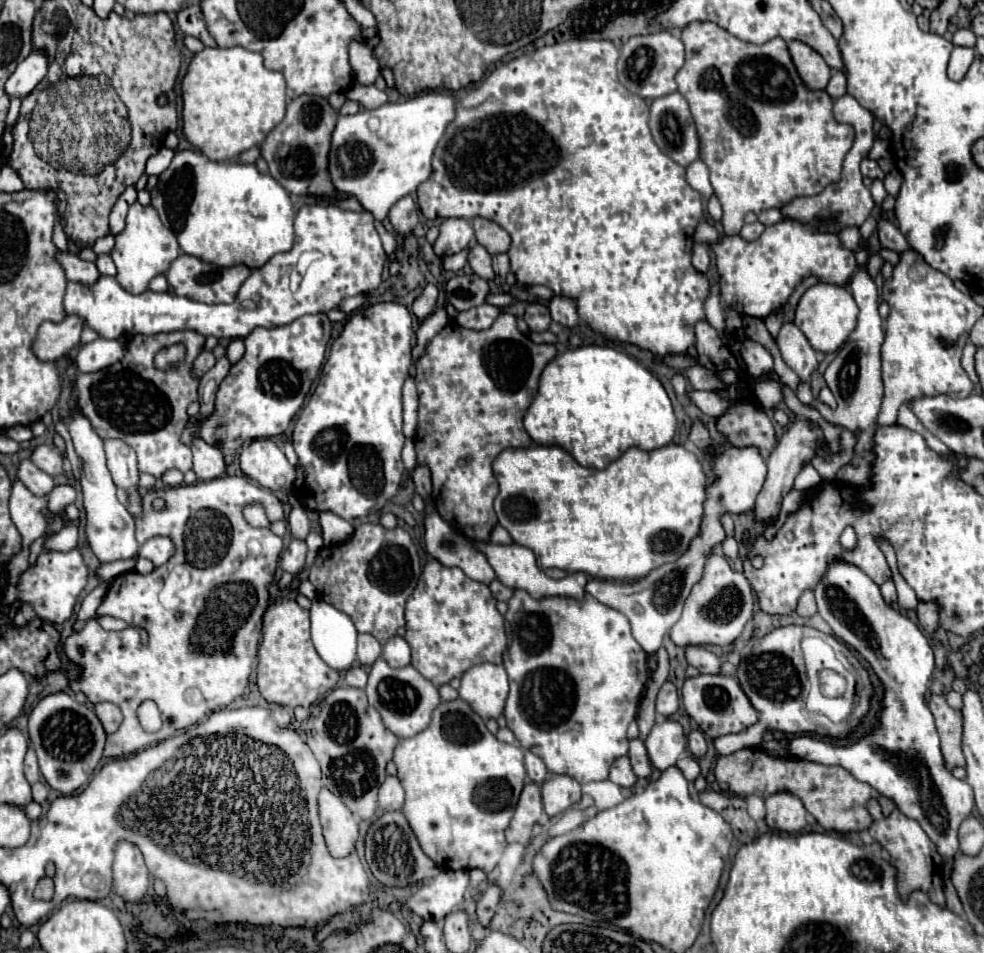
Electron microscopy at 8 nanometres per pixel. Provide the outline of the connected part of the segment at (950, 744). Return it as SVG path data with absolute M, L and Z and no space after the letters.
M932 695L928 707L936 719L936 729L942 741L942 755L948 769L964 767L966 761L962 755L962 713L952 709L942 695Z

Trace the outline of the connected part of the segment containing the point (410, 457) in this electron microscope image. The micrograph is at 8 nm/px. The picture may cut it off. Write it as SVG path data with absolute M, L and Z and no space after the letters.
M406 439L404 451L402 451L402 461L404 461L404 467L406 467L408 475L412 475L414 469L416 469L416 451L414 451L414 441L412 439Z

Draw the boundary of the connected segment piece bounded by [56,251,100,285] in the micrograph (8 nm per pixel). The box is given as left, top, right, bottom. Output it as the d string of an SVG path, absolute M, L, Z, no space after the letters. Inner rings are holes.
M56 251L56 253L58 253L58 263L62 265L68 281L78 281L78 283L84 283L84 285L92 285L100 277L94 263L82 261L78 255L68 253L68 251Z

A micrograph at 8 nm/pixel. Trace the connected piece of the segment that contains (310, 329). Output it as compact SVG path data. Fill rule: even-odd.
M324 313L298 317L298 321L278 329L254 329L244 339L246 355L220 385L212 417L202 423L202 439L220 441L226 463L232 463L234 451L244 443L284 433L320 373L330 337L332 323Z

